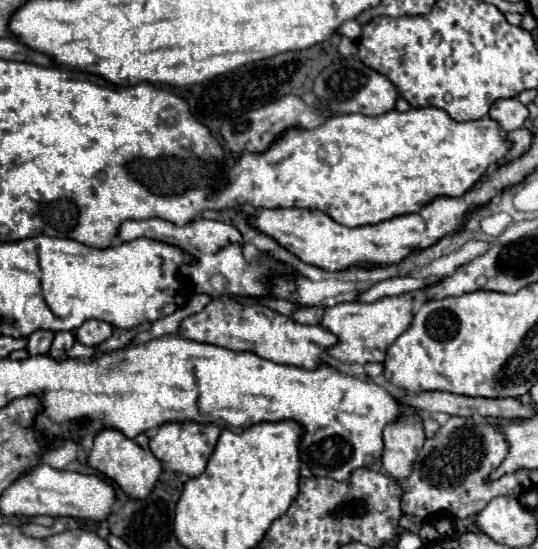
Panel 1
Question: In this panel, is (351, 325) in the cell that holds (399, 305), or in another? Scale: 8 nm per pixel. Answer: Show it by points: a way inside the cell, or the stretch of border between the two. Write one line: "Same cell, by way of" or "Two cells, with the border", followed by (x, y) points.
Same cell, by way of (371, 314)

